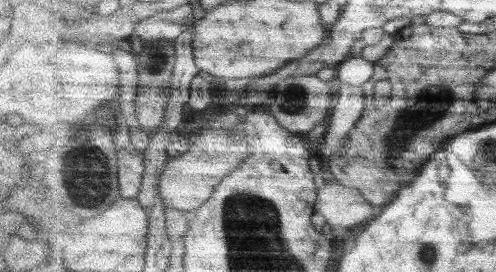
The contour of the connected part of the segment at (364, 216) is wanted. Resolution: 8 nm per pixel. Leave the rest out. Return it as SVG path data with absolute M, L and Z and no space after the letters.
M332 181L326 186L319 189L318 205L316 209L318 212L323 213L328 218L330 225L344 225L344 227L356 227L360 223L369 223L374 220L374 215L380 211L374 211L374 204L370 199L366 198L362 191L358 188L353 188L344 185L342 182Z

